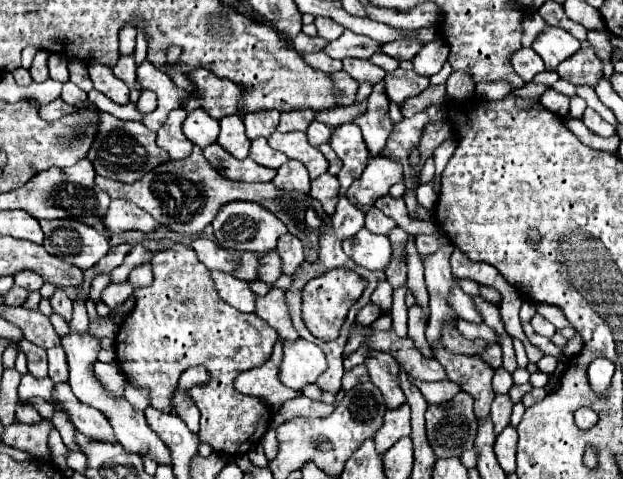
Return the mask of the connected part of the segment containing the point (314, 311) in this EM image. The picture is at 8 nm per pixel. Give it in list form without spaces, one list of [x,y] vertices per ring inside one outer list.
[[[347,268],[327,270],[325,274],[307,282],[303,288],[301,314],[303,314],[303,322],[309,328],[309,332],[313,332],[315,338],[325,340],[325,342],[335,340],[339,336],[339,330],[341,330],[345,318],[347,318],[349,308],[361,298],[365,286],[367,286],[365,278],[353,270],[347,270]]]

